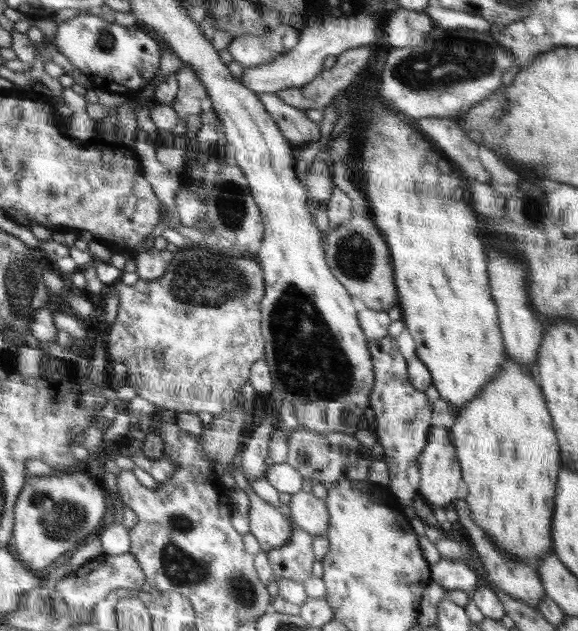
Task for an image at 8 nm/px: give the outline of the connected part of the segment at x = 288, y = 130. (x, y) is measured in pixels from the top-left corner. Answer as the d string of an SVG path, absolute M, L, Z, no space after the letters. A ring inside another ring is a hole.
M276 93L259 94L266 112L274 119L279 131L294 146L305 145L320 138L318 123L308 119L302 109L286 104Z

